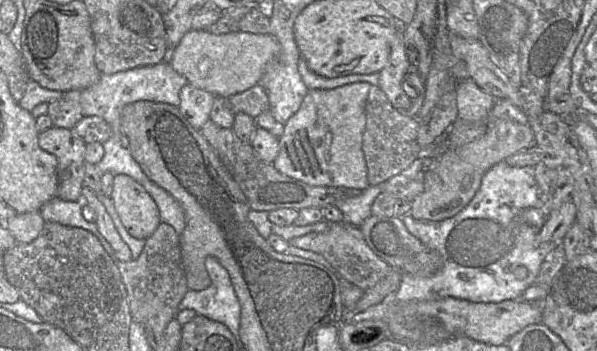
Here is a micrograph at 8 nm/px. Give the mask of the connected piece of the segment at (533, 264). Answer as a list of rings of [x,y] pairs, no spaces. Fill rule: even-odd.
[[[501,161],[496,165],[492,166],[483,176],[479,190],[474,195],[469,204],[462,209],[458,214],[451,218],[447,218],[442,221],[422,221],[415,219],[410,213],[403,215],[401,218],[407,227],[407,229],[416,236],[423,244],[427,247],[434,249],[440,253],[443,259],[442,270],[432,277],[419,277],[413,275],[403,275],[400,287],[394,293],[393,299],[398,303],[405,303],[411,301],[427,301],[427,300],[438,300],[446,297],[454,297],[457,299],[468,300],[477,303],[498,303],[504,300],[515,300],[520,299],[524,291],[532,284],[534,284],[541,264],[545,257],[557,246],[558,243],[562,242],[539,242],[538,232],[541,228],[535,228],[523,221],[521,221],[521,212],[525,209],[535,207],[539,198],[539,186],[535,178],[534,166],[516,167],[510,166],[505,161]]]

